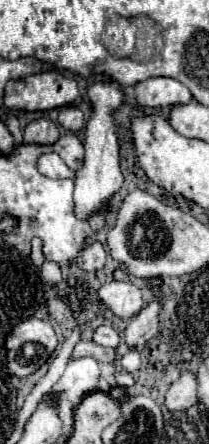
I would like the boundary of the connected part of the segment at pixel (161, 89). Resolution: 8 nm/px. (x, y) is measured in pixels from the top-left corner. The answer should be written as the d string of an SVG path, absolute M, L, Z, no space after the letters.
M153 77L135 85L135 99L141 107L173 107L189 103L189 89L171 77Z

